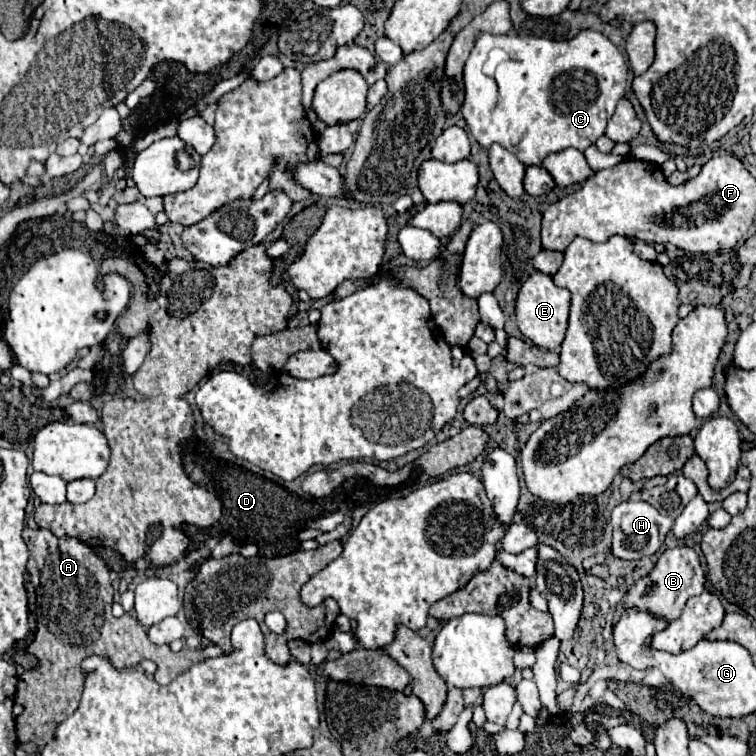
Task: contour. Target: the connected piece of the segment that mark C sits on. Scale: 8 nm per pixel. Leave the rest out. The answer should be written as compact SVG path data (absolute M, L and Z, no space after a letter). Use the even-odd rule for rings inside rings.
M580 30L580 34L576 34L574 38L561 42L536 36L482 34L464 68L466 98L460 112L480 146L490 148L492 144L500 144L502 148L510 150L522 164L540 164L548 154L560 152L564 148L572 146L584 152L588 146L592 146L604 134L608 118L614 114L618 100L624 96L626 78L628 66L624 56L604 34L596 30ZM494 48L504 50L508 58L520 62L520 110L498 110L498 98L494 104L486 104L486 80L496 78L484 72L484 62L488 60L490 50Z

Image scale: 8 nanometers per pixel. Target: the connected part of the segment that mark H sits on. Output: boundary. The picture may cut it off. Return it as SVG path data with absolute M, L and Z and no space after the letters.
M628 500L618 504L612 510L612 528L614 528L614 542L612 554L622 560L640 560L644 556L652 556L664 542L666 534L670 532L674 520L670 516L660 514L652 504L642 500Z

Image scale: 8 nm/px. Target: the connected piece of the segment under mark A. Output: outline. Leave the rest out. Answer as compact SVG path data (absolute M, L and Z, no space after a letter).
M26 528L28 540L36 536L36 544L28 544L32 550L32 560L36 564L36 574L32 582L36 584L36 636L26 648L38 658L38 666L26 670L18 678L16 702L24 706L24 712L16 718L18 742L34 742L40 750L54 738L56 726L64 722L80 704L80 694L84 686L84 674L80 664L84 658L100 654L112 660L112 664L122 668L134 668L142 660L152 660L158 666L156 682L168 684L184 670L188 670L194 660L196 664L206 658L222 656L222 650L214 644L200 648L196 652L180 650L172 652L168 646L158 646L150 642L142 624L132 616L114 618L112 616L112 596L114 588L110 584L110 570L104 560L100 560L90 546L76 538L54 538L48 530Z

